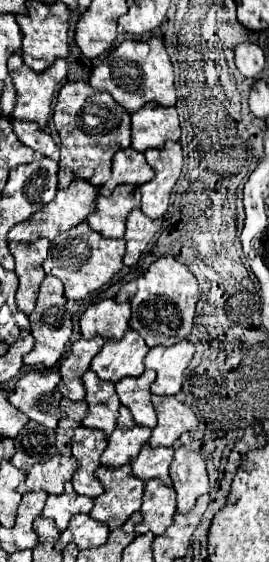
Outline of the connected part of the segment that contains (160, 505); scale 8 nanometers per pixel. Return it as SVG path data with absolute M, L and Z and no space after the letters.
M160 479L146 481L146 491L142 497L144 513L142 525L136 525L136 533L154 533L162 535L172 523L176 513L176 491L172 487L166 487Z

